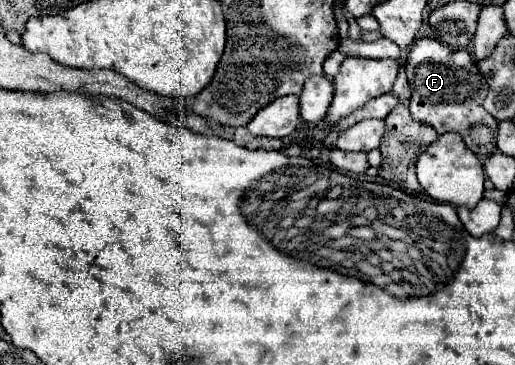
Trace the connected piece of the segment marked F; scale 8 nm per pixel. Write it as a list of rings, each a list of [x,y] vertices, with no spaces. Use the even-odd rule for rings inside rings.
[[[428,37],[416,39],[406,57],[406,77],[412,89],[410,117],[414,121],[430,125],[438,135],[448,131],[460,133],[466,147],[476,155],[484,157],[494,153],[498,121],[482,107],[488,83],[468,51],[448,49],[448,45]]]

